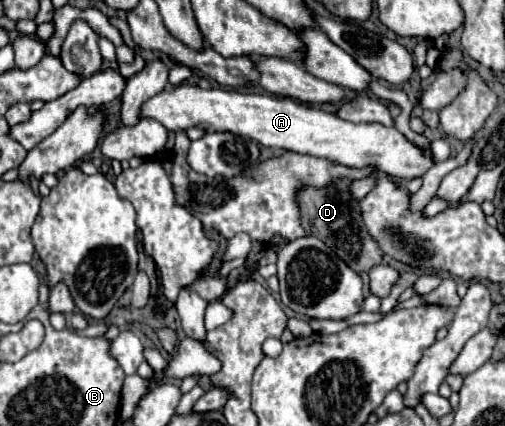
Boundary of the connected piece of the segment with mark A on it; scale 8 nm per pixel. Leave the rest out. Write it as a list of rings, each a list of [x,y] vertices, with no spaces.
[[[177,85],[151,97],[143,105],[141,115],[161,121],[169,131],[189,127],[201,127],[205,131],[229,131],[241,137],[249,137],[265,147],[323,157],[331,163],[355,169],[373,167],[375,171],[401,181],[423,177],[435,165],[433,153],[429,149],[411,143],[395,127],[385,127],[381,123],[351,123],[335,117],[333,113],[297,103],[289,97]]]

